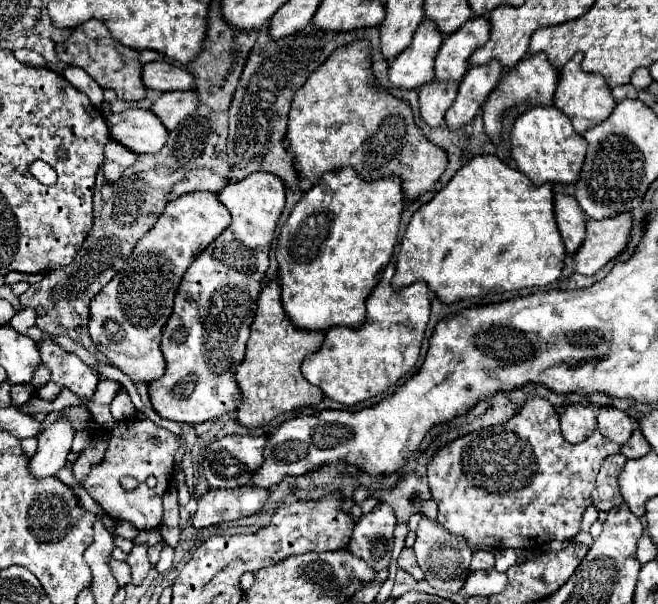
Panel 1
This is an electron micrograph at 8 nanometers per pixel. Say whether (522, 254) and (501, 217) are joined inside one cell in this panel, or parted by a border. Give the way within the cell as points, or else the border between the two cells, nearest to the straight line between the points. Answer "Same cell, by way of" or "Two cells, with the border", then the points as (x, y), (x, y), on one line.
Same cell, by way of (522, 250)

